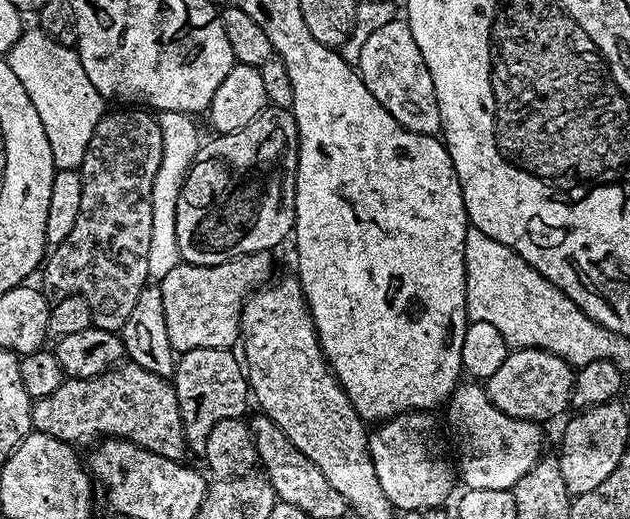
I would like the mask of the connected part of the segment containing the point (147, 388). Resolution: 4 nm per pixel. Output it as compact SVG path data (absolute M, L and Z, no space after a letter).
M131 363L121 364L90 379L67 378L62 387L54 391L54 395L46 395L32 402L32 428L37 433L45 433L54 439L69 443L92 443L106 437L123 437L125 441L132 441L141 449L149 449L171 461L184 461L184 453L189 452L182 431L182 411L178 411L175 384L167 377L160 377L157 373L151 373Z

